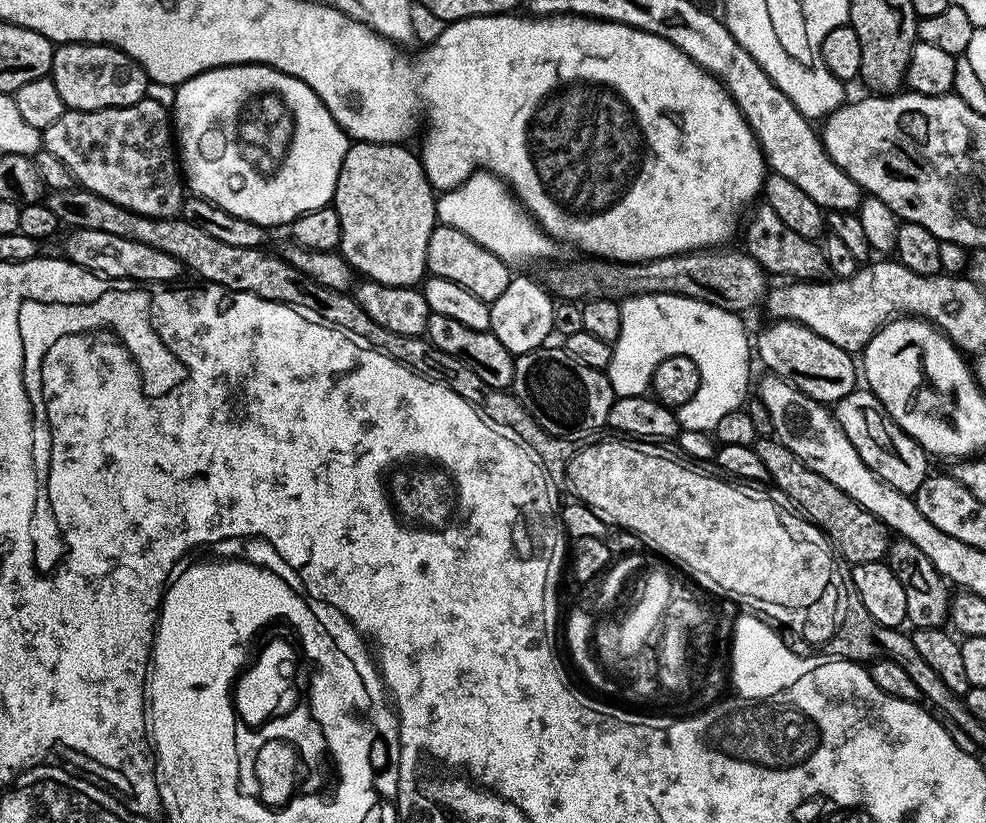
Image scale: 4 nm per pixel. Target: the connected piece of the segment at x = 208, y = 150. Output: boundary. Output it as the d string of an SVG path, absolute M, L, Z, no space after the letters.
M231 64L221 68L211 68L194 78L185 80L175 91L176 100L170 107L170 116L174 121L174 136L178 141L178 160L182 165L183 179L195 195L222 206L222 210L238 218L246 218L250 222L258 222L265 226L273 226L272 224L288 226L302 214L310 210L327 208L332 204L332 195L338 182L338 170L342 170L342 158L346 158L350 137L340 129L338 122L334 122L322 98L318 98L318 94L314 94L314 90L306 86L306 82L277 68L271 68L269 64Z

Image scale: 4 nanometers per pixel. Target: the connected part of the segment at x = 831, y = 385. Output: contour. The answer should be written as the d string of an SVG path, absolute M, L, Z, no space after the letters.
M773 319L760 333L754 336L754 352L765 364L767 371L773 376L780 376L793 384L802 394L814 398L825 406L835 406L846 394L857 391L858 364L853 353L834 346L834 342L826 342L822 334L814 334L806 326L795 320Z

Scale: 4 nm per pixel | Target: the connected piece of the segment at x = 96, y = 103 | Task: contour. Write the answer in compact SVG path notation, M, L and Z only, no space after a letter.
M62 44L59 45L52 53L52 71L50 73L54 86L58 86L58 94L62 94L62 102L65 109L71 110L77 108L78 110L102 110L103 108L125 108L134 102L145 99L145 92L150 83L148 75L144 73L143 66L134 58L130 58L121 48L114 48L111 44Z

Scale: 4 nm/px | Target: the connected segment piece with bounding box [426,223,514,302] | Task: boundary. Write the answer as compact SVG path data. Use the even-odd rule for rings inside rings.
M437 223L430 234L426 262L431 275L446 278L446 282L458 282L458 286L470 290L470 294L489 302L497 300L506 291L514 275L507 260L498 258L498 254L486 250L486 246L474 242L470 234L462 234L462 230L454 230L454 226L449 224Z

